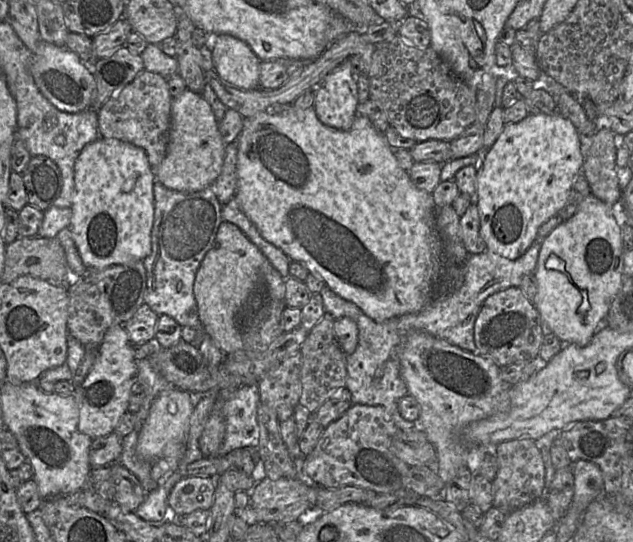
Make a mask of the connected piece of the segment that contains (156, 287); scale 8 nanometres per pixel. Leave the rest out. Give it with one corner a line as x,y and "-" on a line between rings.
157,180
154,183
153,192
154,222
151,231
151,253
143,260
146,269
144,302
159,316
166,314
177,321
181,327
196,329
197,336
192,342
194,346
199,347
206,334
199,319
198,306
193,291
194,281
198,268
205,254
213,246
218,228
223,221
236,225
265,255
282,278
291,277
289,276
291,263
289,257
260,235
254,224
241,210
235,196
227,204
222,205
218,201
212,185
197,192
181,192
169,189

